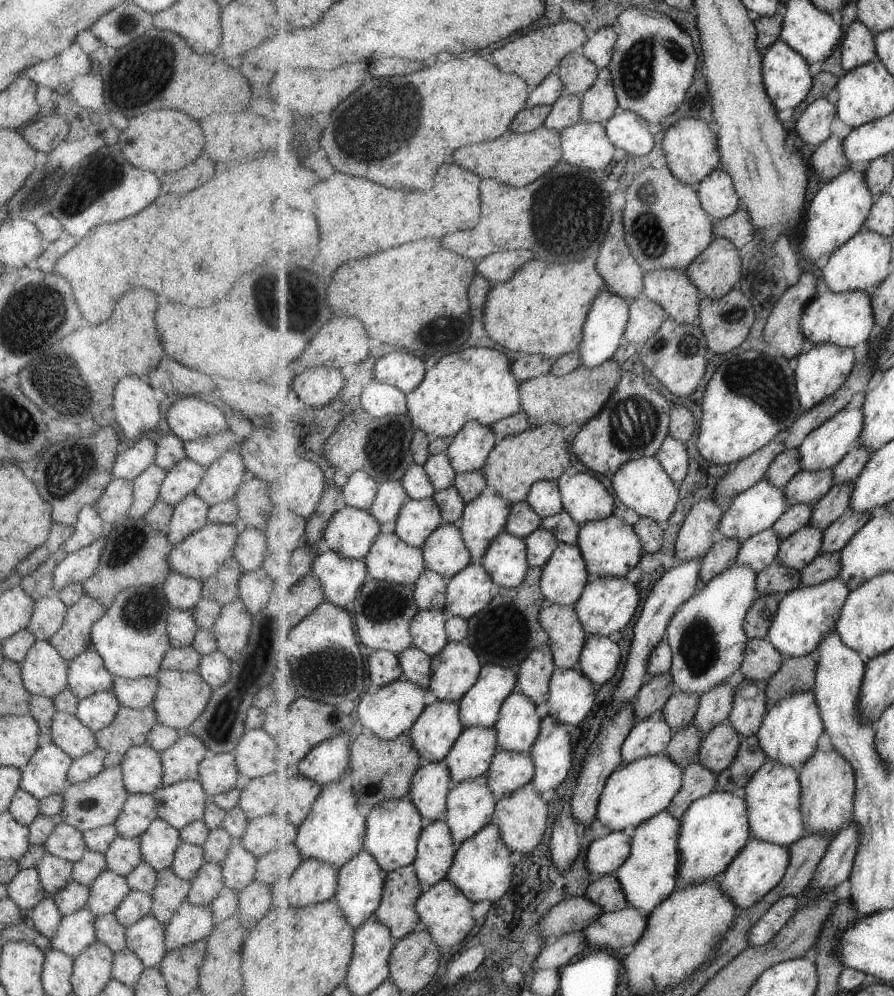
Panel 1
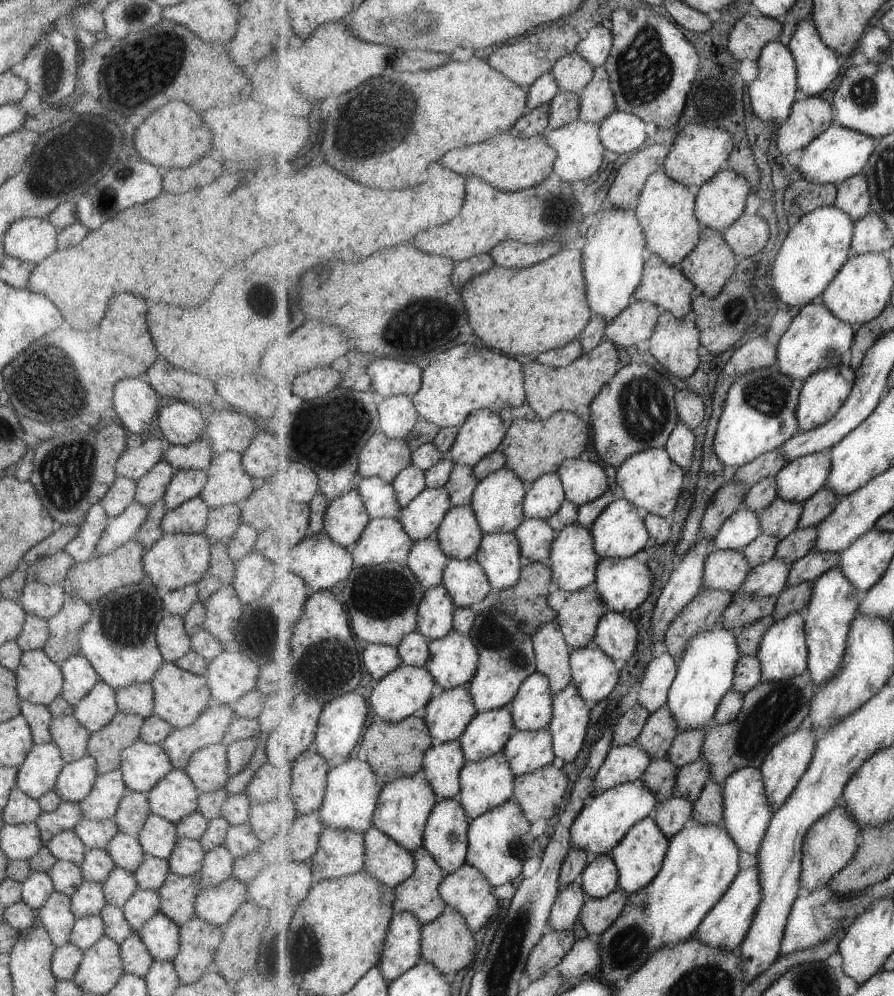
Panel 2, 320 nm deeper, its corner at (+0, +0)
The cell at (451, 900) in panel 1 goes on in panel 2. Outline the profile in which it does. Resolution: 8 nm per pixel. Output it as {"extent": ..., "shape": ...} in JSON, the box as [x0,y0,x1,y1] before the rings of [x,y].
{"extent":[439,861,499,934],"shape":[[[469,861],[446,875],[439,890],[448,906],[459,911],[476,934],[499,908],[491,881]]]}

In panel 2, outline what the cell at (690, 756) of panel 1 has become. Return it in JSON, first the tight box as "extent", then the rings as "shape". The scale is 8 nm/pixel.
{"extent":[641,758,679,804],"shape":[[[667,758],[653,761],[647,767],[641,780],[657,796],[658,804],[669,800],[675,794],[678,770],[679,767]]]}

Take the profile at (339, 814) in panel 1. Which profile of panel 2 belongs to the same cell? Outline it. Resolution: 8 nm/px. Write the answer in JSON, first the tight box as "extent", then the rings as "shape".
{"extent":[320,757,384,834],"shape":[[[351,757],[345,764],[332,766],[328,774],[328,789],[320,813],[327,827],[351,829],[365,834],[375,826],[374,816],[377,814],[379,797],[384,785],[375,774],[371,763]]]}

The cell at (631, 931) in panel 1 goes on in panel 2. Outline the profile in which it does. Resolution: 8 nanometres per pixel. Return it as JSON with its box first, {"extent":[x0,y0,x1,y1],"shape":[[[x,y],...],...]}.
{"extent":[556,938,602,980],"shape":[[[591,938],[577,941],[571,952],[556,966],[559,974],[569,980],[573,978],[584,978],[593,968],[599,968],[602,962],[600,943],[593,942]]]}

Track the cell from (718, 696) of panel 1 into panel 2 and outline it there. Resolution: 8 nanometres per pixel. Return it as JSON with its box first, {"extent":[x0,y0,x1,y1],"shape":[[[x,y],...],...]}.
{"extent":[667,728,707,768],"shape":[[[707,728],[680,731],[669,749],[667,760],[681,768],[701,759]]]}

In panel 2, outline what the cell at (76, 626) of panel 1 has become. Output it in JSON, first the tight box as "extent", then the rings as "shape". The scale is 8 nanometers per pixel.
{"extent":[41,596,91,664],"shape":[[[67,596],[62,607],[46,620],[48,635],[41,649],[51,662],[60,664],[68,656],[78,653],[79,647],[76,634],[83,624],[87,622],[90,614],[91,607],[86,602],[83,602],[83,600],[77,597]]]}

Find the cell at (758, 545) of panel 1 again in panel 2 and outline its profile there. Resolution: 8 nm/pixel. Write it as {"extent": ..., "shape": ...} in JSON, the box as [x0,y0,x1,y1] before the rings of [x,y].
{"extent":[704,549,752,593],"shape":[[[717,549],[706,560],[704,588],[737,593],[752,568],[743,551]]]}

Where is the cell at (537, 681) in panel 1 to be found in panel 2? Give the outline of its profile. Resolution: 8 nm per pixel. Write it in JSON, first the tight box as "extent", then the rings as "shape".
{"extent":[534,622,574,694],"shape":[[[560,622],[543,624],[534,634],[534,649],[538,670],[549,677],[555,694],[574,682],[570,656],[573,649],[567,644]]]}

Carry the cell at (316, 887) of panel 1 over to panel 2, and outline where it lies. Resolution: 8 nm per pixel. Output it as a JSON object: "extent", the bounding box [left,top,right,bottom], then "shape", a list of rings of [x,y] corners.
{"extent":[311,827,366,880],"shape":[[[325,827],[320,849],[311,864],[317,880],[335,879],[362,871],[366,866],[365,835],[347,829]]]}

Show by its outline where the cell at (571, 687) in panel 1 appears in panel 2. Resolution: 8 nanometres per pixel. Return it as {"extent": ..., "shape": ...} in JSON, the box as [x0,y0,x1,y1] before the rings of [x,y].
{"extent":[570,645,619,702],"shape":[[[599,645],[572,651],[570,665],[574,684],[587,702],[607,698],[619,684],[619,667]]]}

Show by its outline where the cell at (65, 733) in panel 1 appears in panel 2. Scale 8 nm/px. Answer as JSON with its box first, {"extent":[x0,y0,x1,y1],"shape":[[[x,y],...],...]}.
{"extent":[48,714,90,763],"shape":[[[72,714],[52,717],[48,731],[51,742],[59,749],[64,763],[77,760],[86,754],[90,732]]]}

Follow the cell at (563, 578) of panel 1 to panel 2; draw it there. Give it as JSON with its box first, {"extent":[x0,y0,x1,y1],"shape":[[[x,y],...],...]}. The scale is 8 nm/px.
{"extent":[549,522,602,592],"shape":[[[577,522],[563,527],[553,543],[549,560],[556,587],[571,592],[586,589],[596,582],[598,566],[602,559],[596,551],[590,529]]]}

